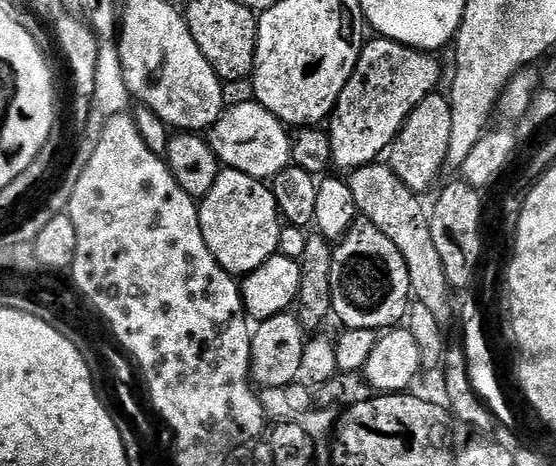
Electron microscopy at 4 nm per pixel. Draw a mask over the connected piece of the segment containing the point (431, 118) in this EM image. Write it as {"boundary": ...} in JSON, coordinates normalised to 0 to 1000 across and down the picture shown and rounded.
{"boundary":[[[784,197],[750,223],[750,232],[732,253],[730,266],[703,307],[700,315],[703,367],[746,416],[766,418],[766,408],[788,386],[790,371],[800,365],[811,275],[815,275],[811,217],[799,200]]]}

